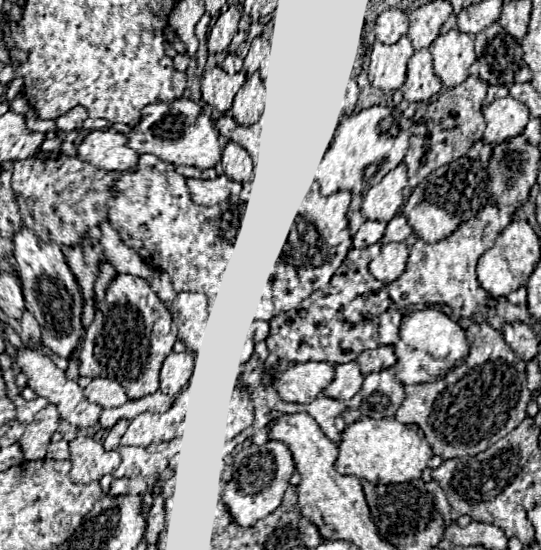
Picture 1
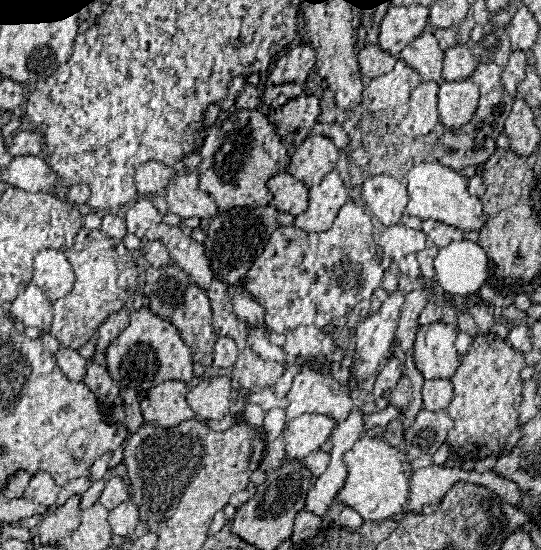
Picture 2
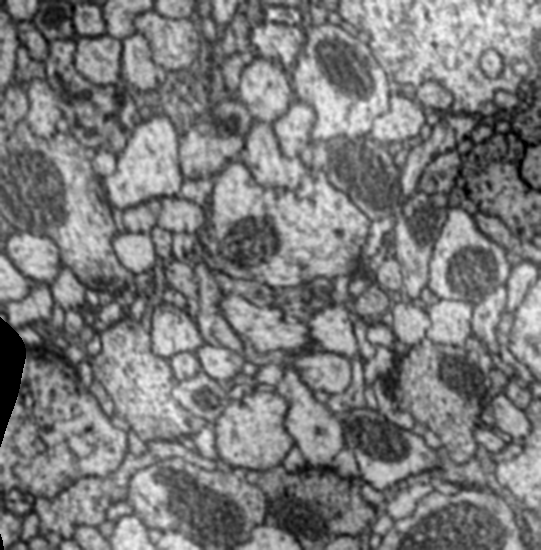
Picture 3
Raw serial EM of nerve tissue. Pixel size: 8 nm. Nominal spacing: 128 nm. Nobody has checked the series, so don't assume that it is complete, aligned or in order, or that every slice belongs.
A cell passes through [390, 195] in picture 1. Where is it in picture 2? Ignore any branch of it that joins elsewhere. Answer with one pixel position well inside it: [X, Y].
[396, 241]

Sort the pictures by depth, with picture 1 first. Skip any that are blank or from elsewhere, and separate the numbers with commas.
1, 3, 2

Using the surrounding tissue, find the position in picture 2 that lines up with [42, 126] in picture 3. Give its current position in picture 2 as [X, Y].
[529, 146]

